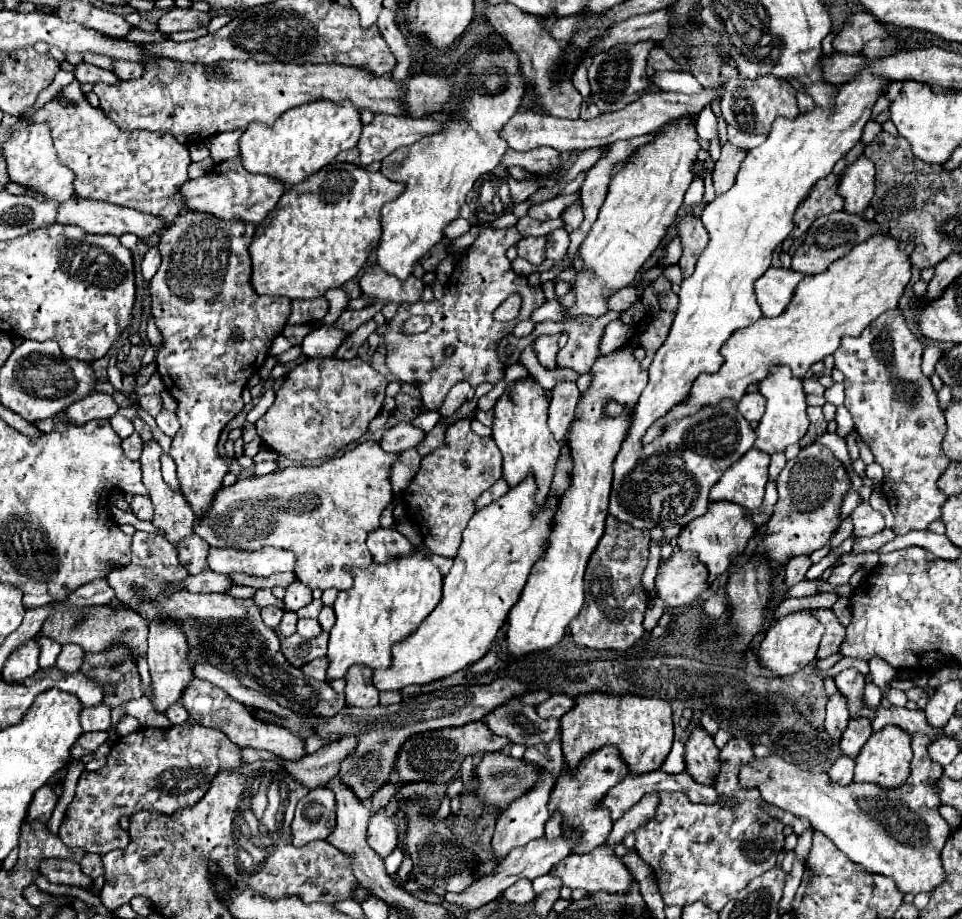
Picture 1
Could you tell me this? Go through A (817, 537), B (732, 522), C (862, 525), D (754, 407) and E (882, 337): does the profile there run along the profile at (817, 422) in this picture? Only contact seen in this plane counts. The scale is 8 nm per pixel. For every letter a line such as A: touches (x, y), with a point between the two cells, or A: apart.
A: touches (808, 444)
B: apart
C: apart
D: apart
E: apart

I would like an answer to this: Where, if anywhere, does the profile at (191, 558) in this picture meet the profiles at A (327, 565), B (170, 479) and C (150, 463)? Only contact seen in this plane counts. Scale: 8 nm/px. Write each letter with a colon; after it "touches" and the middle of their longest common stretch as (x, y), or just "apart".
A: touches (202, 539)
B: apart
C: touches (184, 538)

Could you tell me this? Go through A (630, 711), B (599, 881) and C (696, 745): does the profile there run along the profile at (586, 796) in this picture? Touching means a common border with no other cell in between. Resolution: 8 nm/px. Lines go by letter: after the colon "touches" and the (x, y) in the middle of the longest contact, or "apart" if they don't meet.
A: touches (601, 747)
B: touches (589, 851)
C: apart

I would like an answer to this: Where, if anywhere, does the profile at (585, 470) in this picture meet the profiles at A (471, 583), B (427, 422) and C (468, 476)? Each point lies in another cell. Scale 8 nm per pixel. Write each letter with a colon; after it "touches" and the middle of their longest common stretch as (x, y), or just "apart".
A: touches (552, 525)
B: apart
C: apart

